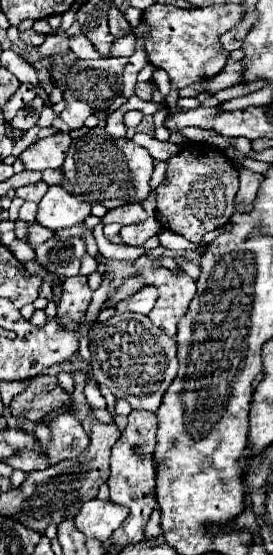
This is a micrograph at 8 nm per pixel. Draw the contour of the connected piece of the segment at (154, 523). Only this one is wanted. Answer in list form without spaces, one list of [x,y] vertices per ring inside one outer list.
[[[155,508],[145,526],[145,536],[159,536],[159,534],[161,534],[161,513]]]

